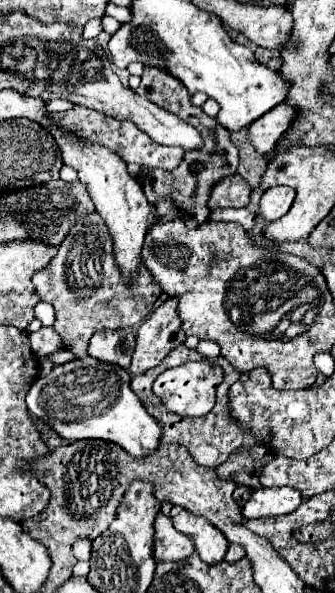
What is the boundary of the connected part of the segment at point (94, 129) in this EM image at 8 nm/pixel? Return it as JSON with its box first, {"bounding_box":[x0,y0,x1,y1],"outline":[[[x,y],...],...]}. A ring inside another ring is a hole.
{"bounding_box":[52,106,184,178],"outline":[[[74,106],[74,108],[68,110],[68,112],[56,112],[56,114],[52,114],[52,116],[54,116],[54,118],[52,118],[54,124],[58,124],[60,128],[72,130],[76,136],[82,136],[84,140],[98,142],[98,144],[110,148],[112,152],[116,152],[116,154],[126,162],[128,172],[130,172],[134,178],[140,178],[142,166],[172,170],[172,168],[176,168],[176,166],[182,162],[182,156],[184,156],[184,150],[182,150],[182,148],[168,148],[168,146],[162,146],[162,144],[150,140],[150,136],[146,136],[146,132],[142,132],[140,128],[136,128],[136,124],[120,122],[120,120],[110,118],[110,116],[102,116],[102,112],[94,112],[92,108]]]}

